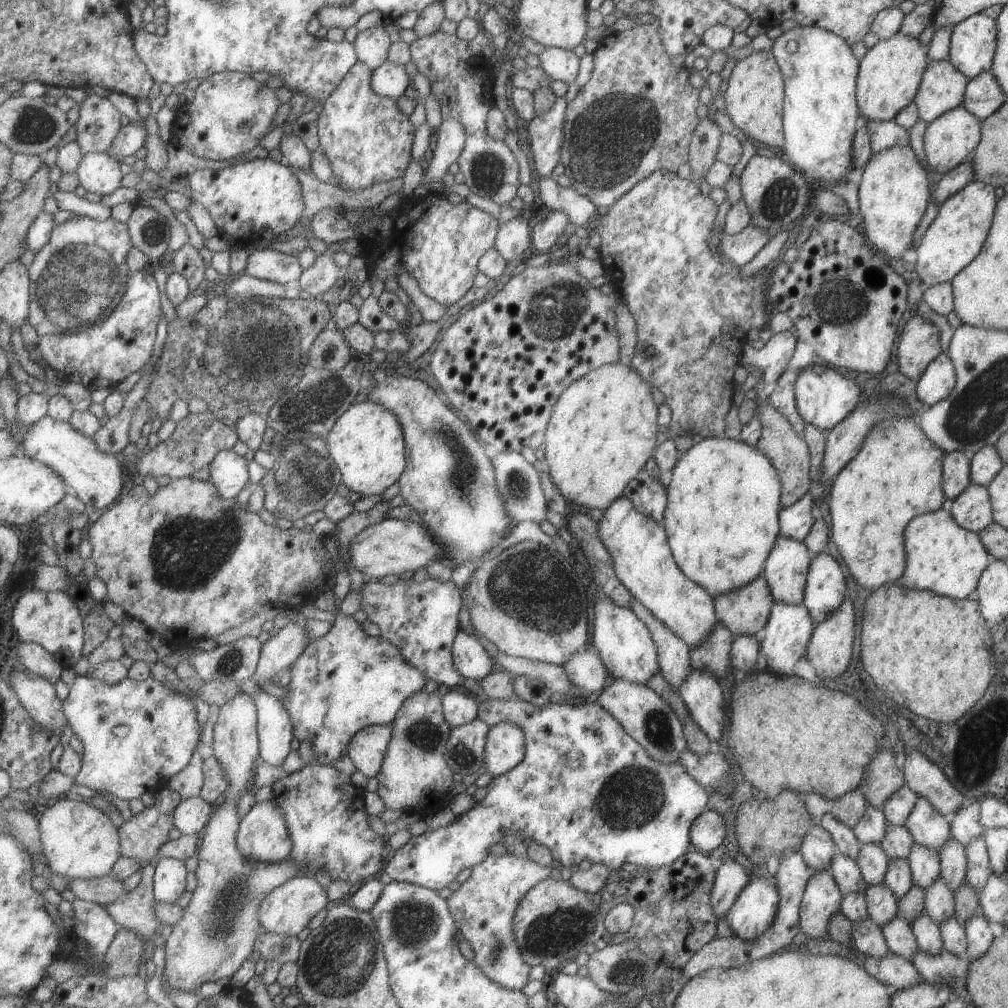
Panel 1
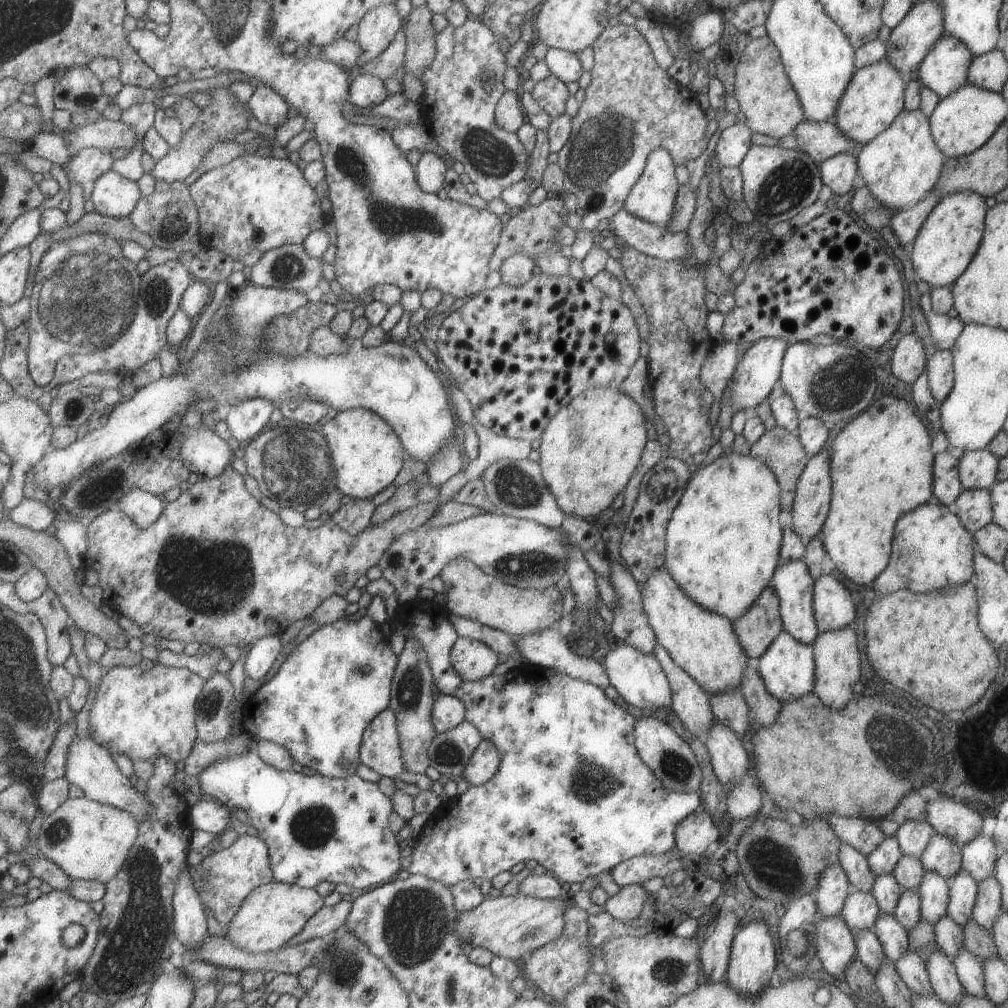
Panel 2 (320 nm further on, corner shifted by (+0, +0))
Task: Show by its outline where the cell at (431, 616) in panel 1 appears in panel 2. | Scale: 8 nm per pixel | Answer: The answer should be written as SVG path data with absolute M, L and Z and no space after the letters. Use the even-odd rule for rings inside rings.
M415 598L398 604L394 620L397 621L397 630L401 636L411 635L415 637L423 647L428 658L435 691L441 695L451 695L463 702L465 707L464 720L471 723L479 731L482 739L487 739L495 746L499 755L499 764L495 774L483 784L469 786L460 796L455 795L443 801L437 808L428 815L417 834L415 849L411 853L411 863L406 869L410 875L420 874L428 879L433 879L450 887L459 881L472 881L473 878L491 880L500 872L508 871L517 862L526 863L528 860L535 860L536 864L549 870L561 882L573 884L583 882L585 878L595 878L603 870L610 870L612 866L639 856L640 854L656 855L668 851L674 847L674 828L684 816L701 807L698 793L678 793L667 790L659 779L652 774L651 769L639 758L634 745L634 724L635 719L625 711L623 706L609 700L603 693L603 689L591 683L572 679L567 674L555 673L547 669L537 668L527 662L503 673L502 675L487 675L485 678L476 681L463 680L453 669L450 663L450 650L458 634L448 621L447 607L434 601L425 601Z

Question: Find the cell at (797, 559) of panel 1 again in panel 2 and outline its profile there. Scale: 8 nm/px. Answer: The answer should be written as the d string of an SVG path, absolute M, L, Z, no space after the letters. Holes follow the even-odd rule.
M799 559L798 561L789 561L782 565L778 564L770 578L769 584L769 586L773 587L775 594L778 596L783 631L787 631L795 640L801 642L801 644L811 646L816 636L820 633L816 627L812 607L813 583L814 580L811 578L807 566L805 566L802 559Z

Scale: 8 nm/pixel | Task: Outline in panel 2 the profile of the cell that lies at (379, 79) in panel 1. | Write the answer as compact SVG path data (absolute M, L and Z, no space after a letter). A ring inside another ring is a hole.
M357 74L350 78L348 100L367 112L370 108L383 102L388 95L384 82L377 77Z

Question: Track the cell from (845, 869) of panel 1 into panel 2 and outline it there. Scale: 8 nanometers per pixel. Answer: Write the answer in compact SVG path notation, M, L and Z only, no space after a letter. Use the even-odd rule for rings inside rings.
M850 888L840 917L852 932L857 929L872 931L879 913L878 904L871 893L859 892L857 889Z

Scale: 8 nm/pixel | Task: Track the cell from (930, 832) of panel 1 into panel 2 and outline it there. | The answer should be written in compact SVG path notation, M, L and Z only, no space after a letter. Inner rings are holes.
M933 833L929 844L920 856L925 871L937 873L945 880L961 870L960 848L950 838Z

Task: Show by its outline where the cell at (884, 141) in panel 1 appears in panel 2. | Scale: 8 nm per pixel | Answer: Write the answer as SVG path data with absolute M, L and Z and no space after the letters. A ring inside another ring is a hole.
M804 118L793 127L791 135L795 137L798 149L807 153L809 158L816 164L839 153L856 156L863 146L857 145L853 141L849 141L848 138L845 138L835 124L833 124L832 120L815 122Z

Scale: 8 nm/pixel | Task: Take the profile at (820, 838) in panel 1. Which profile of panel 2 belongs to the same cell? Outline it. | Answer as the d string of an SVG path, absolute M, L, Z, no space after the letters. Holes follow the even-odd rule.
M838 862L823 870L817 888L810 894L821 918L840 916L849 889L846 872Z

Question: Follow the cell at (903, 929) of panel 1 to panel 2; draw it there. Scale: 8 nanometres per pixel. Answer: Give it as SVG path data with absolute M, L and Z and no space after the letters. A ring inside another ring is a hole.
M905 951L894 962L894 969L913 994L934 994L926 971L926 964L915 951Z

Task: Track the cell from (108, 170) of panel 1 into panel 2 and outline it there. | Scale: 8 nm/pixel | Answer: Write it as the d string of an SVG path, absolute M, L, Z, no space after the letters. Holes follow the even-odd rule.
M111 170L96 180L91 200L101 214L123 218L134 212L141 197L137 182Z

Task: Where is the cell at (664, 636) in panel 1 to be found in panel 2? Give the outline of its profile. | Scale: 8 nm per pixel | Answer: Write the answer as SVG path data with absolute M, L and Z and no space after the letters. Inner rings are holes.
M657 642L652 655L659 661L668 680L672 694L672 711L679 717L683 726L703 743L707 738L706 732L714 722L708 701L709 694L680 669Z

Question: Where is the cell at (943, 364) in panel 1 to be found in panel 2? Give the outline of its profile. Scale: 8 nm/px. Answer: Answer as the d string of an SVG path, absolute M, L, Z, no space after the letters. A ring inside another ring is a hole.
M937 349L926 362L928 387L937 402L942 403L954 383L952 354L950 349Z

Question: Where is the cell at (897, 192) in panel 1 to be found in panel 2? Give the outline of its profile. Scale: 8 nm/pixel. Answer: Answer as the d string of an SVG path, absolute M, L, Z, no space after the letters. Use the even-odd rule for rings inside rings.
M919 107L913 110L901 109L893 122L864 144L855 157L865 186L876 201L894 212L920 201L934 188L939 175L944 171L942 166L945 156L934 143L928 117L923 115Z

